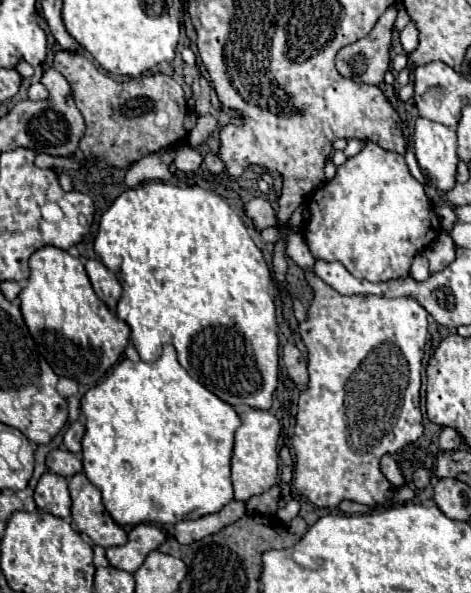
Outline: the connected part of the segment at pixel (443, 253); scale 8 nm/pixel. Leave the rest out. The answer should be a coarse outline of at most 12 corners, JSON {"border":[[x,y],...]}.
{"border":[[439,234],[427,246],[429,272],[435,274],[455,258],[455,244]]}

